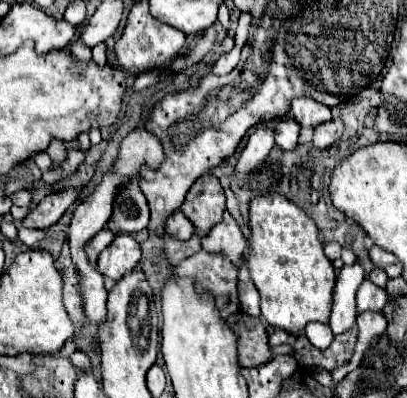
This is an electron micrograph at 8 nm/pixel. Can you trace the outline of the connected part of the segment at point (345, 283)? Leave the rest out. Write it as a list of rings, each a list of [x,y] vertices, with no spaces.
[[[356,261],[350,267],[342,267],[334,287],[334,307],[330,317],[330,327],[334,335],[340,335],[354,327],[356,323],[356,291],[364,281],[362,265]]]

